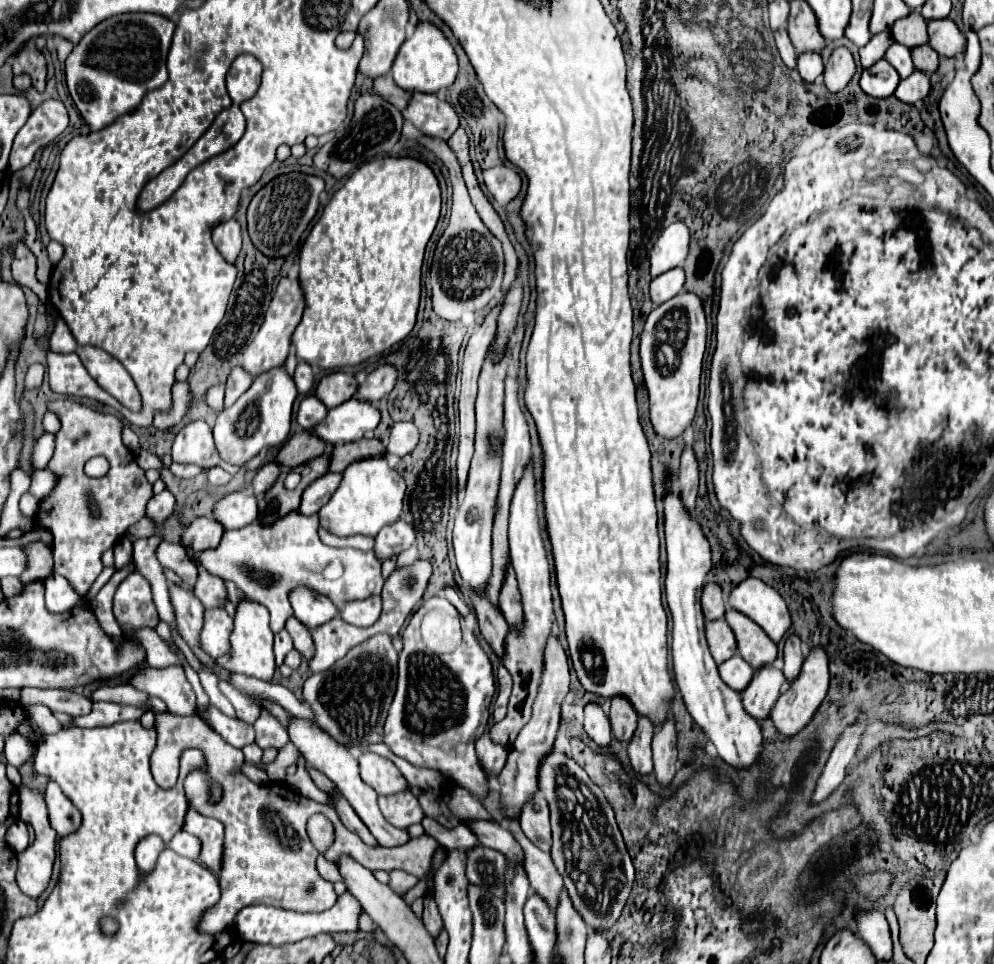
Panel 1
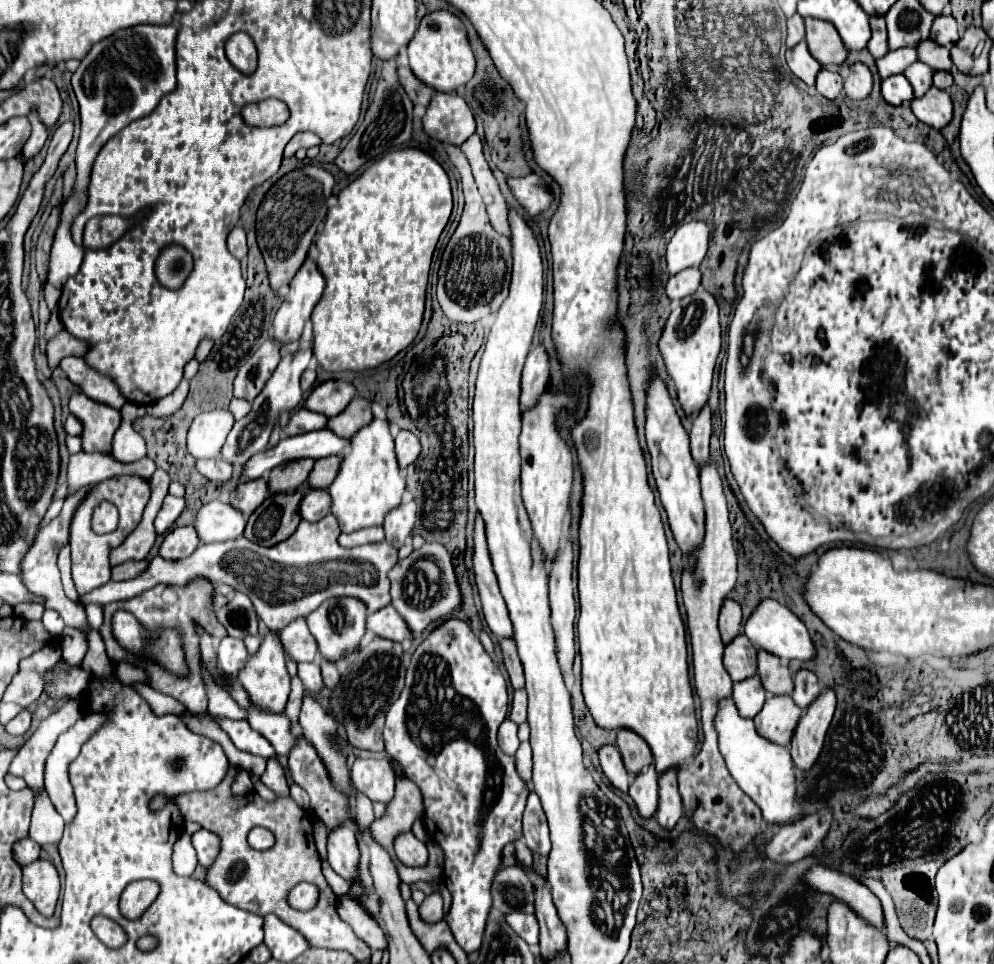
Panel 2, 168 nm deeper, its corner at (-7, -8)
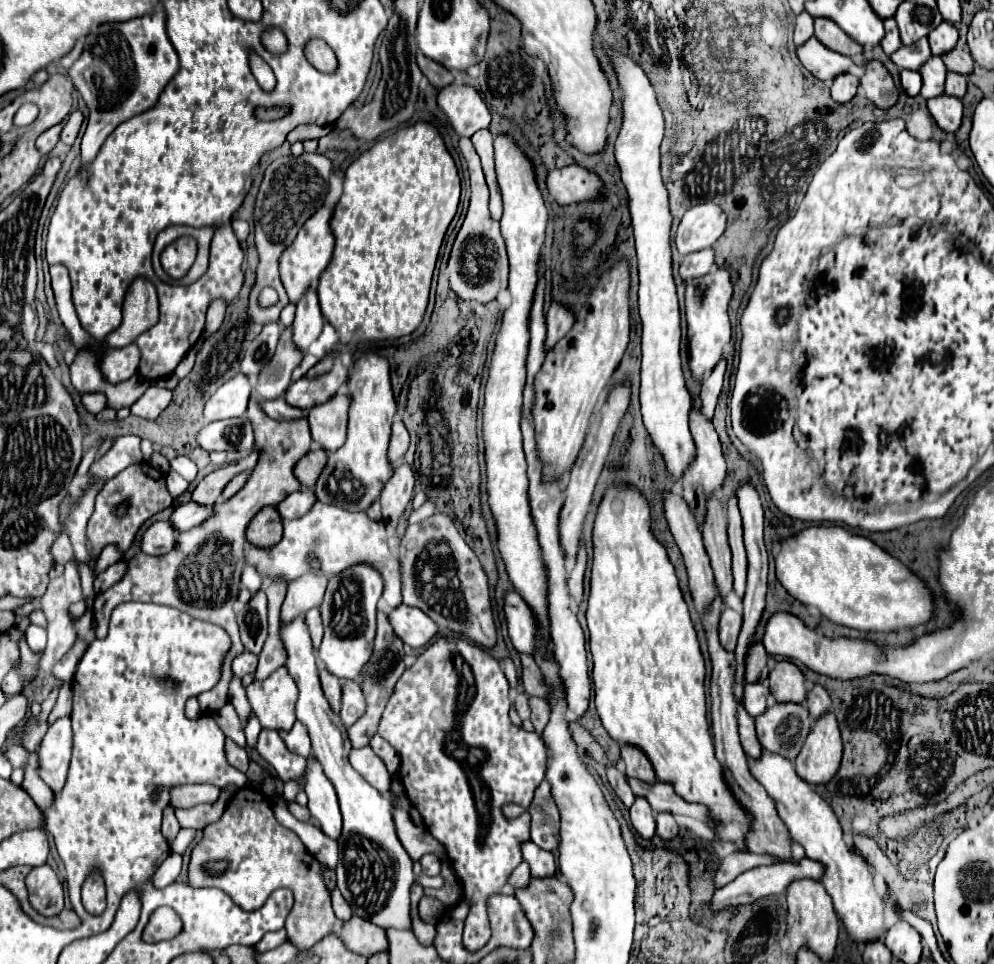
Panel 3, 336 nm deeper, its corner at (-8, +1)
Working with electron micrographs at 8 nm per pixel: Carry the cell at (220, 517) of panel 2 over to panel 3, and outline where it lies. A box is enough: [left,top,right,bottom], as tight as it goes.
[170,503,214,533]

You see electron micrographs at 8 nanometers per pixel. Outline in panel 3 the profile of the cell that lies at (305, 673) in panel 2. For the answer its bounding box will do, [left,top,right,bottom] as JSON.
[320,669,340,713]

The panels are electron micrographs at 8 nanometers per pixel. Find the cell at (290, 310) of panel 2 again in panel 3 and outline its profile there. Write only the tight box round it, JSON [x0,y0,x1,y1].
[280,207,332,303]

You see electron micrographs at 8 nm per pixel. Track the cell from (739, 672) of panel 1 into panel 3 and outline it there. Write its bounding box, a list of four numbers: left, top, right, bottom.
[744,683,768,717]

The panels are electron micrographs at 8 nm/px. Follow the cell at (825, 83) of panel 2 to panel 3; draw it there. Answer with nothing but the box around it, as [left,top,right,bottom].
[830,73,858,103]

